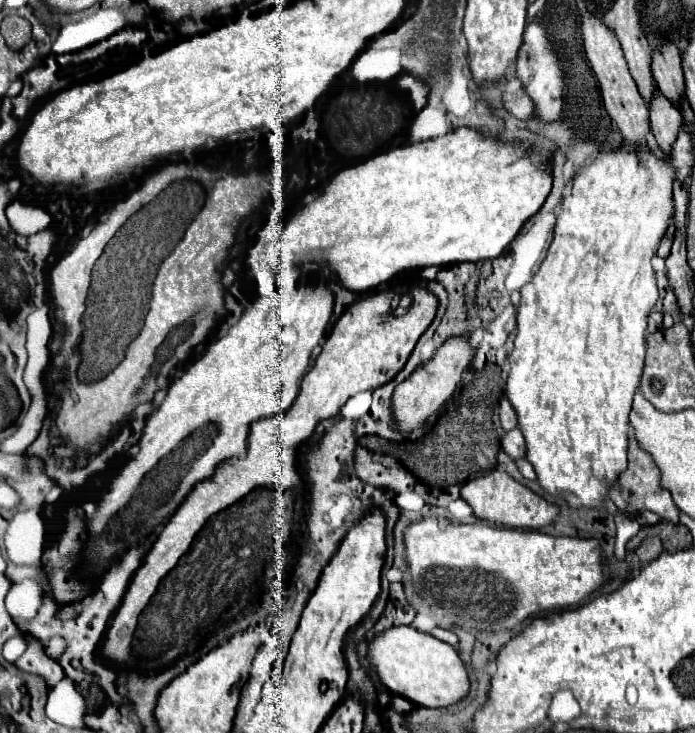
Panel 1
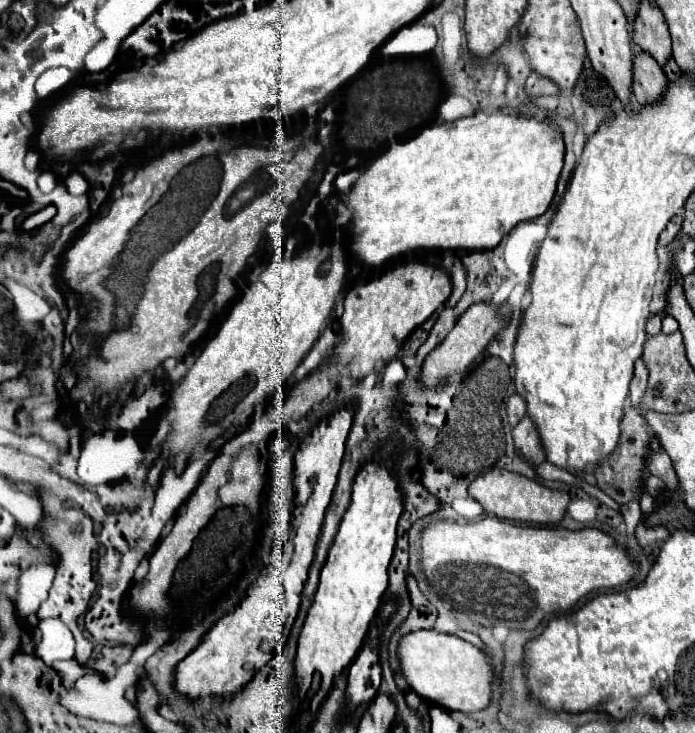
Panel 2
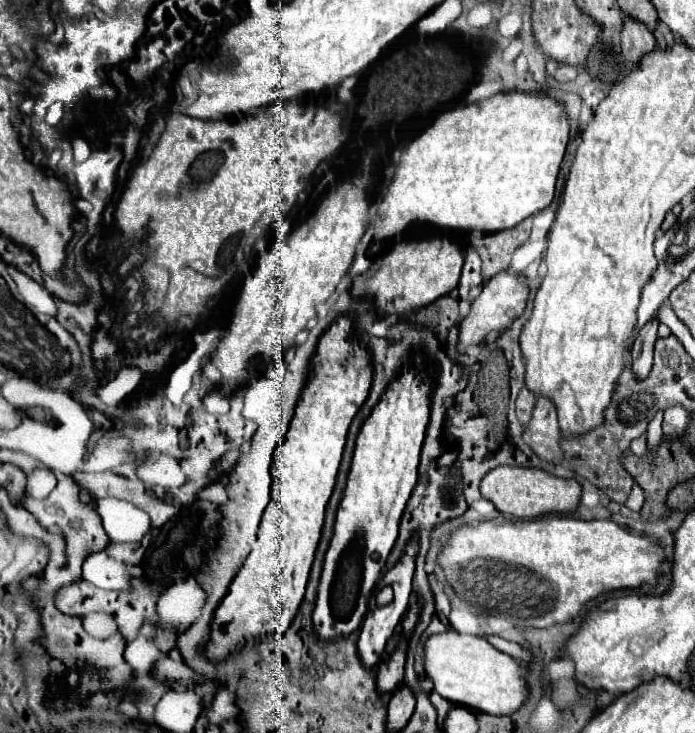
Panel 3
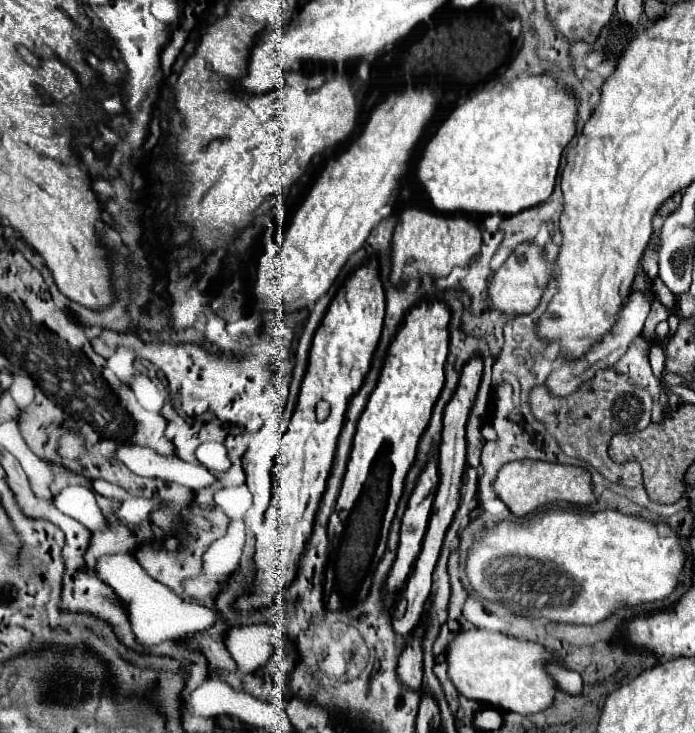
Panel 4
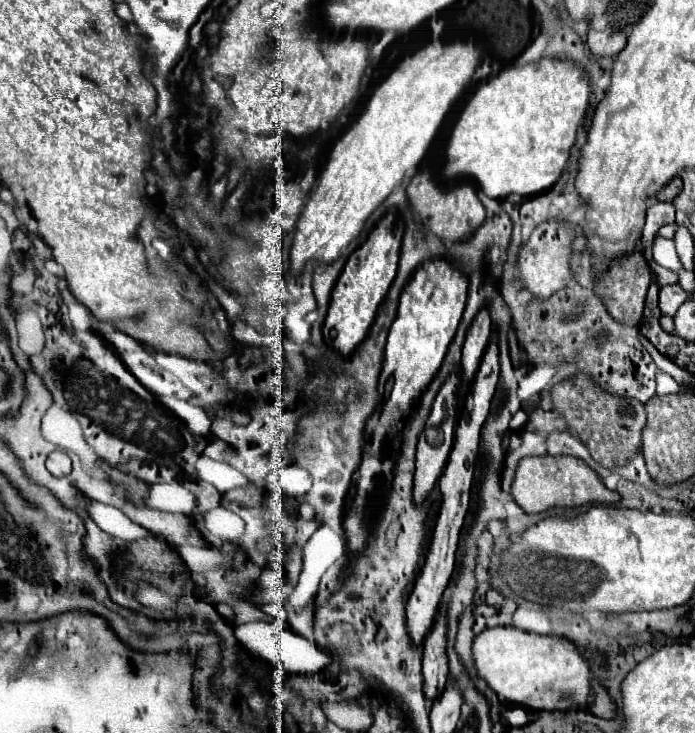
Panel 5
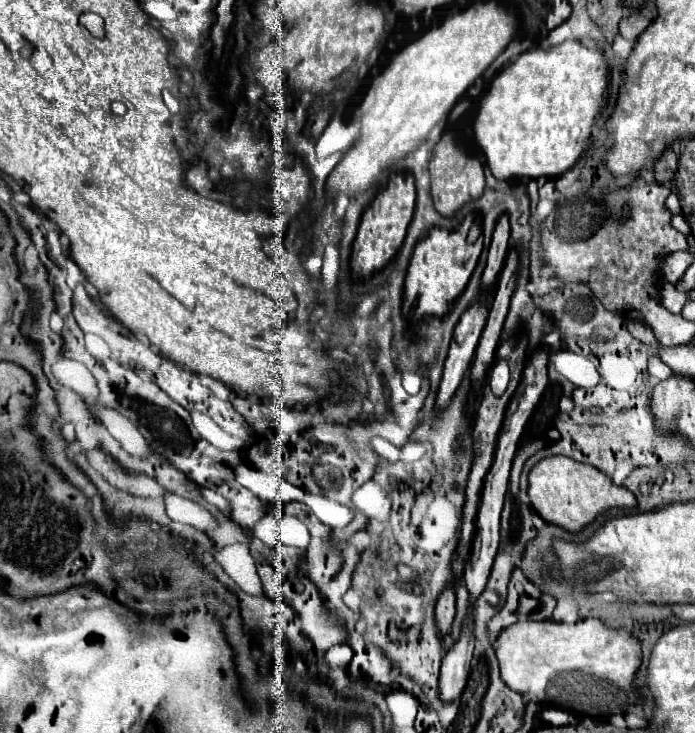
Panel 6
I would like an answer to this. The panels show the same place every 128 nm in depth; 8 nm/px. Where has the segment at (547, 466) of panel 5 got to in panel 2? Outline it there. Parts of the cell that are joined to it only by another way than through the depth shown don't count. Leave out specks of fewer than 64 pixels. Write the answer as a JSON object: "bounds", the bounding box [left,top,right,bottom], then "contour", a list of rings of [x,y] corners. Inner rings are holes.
{"bounds":[470,468,570,524],"contour":[[[494,468],[482,476],[478,476],[470,488],[470,496],[478,500],[484,506],[484,512],[488,516],[496,516],[502,520],[514,520],[514,522],[534,522],[534,524],[558,524],[568,508],[570,494],[560,490],[550,490],[536,480],[530,480],[522,474],[508,472]]]}

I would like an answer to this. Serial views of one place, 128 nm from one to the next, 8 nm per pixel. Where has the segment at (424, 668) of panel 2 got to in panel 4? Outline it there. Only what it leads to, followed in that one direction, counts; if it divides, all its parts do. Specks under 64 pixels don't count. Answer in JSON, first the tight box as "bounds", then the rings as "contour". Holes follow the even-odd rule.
{"bounds":[448,630,564,714],"contour":[[[468,630],[448,644],[448,674],[460,694],[504,712],[536,714],[552,706],[556,682],[546,672],[548,664],[562,666],[564,658],[556,656],[552,648],[502,632]]]}

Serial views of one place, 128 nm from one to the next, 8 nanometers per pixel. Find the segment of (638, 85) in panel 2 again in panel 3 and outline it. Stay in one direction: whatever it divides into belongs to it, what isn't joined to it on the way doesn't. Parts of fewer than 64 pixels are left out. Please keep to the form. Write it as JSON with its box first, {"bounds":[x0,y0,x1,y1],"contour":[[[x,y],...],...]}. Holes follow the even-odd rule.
{"bounds":[622,14,656,68],"contour":[[[622,14],[622,56],[630,68],[640,62],[640,58],[646,52],[652,52],[656,48],[654,34],[648,30],[646,24],[640,24],[640,20]]]}

